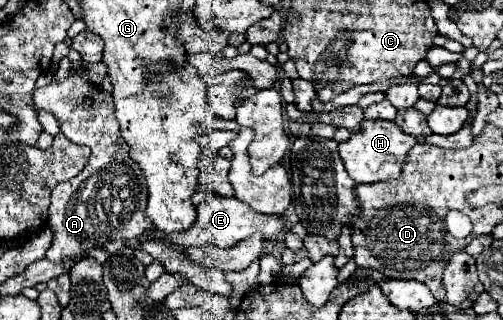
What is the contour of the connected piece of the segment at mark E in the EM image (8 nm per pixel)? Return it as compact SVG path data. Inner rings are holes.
M212 195L210 199L202 201L196 207L196 223L190 227L190 231L184 231L182 235L174 235L174 243L182 247L200 247L200 245L232 247L252 233L260 233L264 237L280 237L286 233L286 219L282 215L256 213L252 207L238 201L236 197Z

